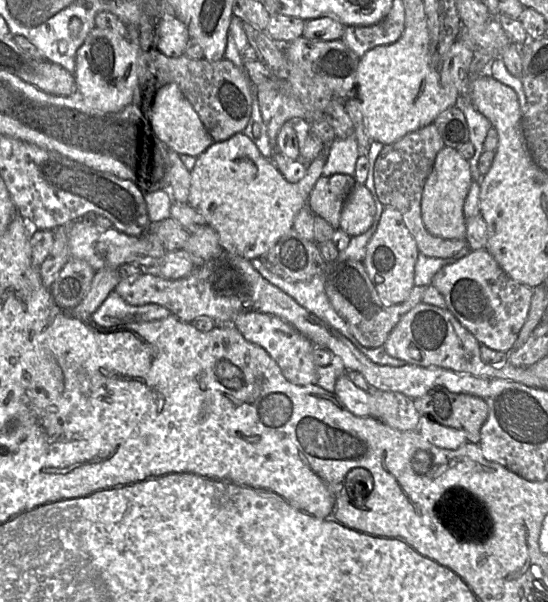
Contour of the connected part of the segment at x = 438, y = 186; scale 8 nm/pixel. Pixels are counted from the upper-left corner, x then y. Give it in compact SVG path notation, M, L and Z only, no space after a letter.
M444 147L438 152L421 199L422 221L431 235L442 239L466 239L463 207L472 182L469 161L457 149Z

